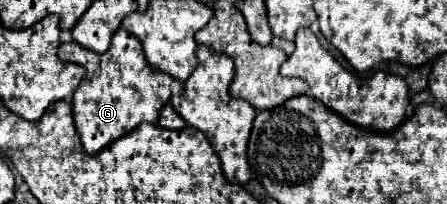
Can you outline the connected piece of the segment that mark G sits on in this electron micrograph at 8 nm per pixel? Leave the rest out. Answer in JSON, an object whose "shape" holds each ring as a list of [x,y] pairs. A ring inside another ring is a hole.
{"shape":[[[119,29],[113,35],[111,47],[101,55],[81,47],[75,41],[61,43],[57,55],[61,61],[71,61],[87,69],[85,77],[73,93],[73,119],[83,147],[89,155],[99,153],[103,147],[115,139],[121,139],[143,121],[157,123],[161,107],[169,103],[173,93],[183,91],[181,81],[153,69],[147,63],[139,39],[125,29]]]}

